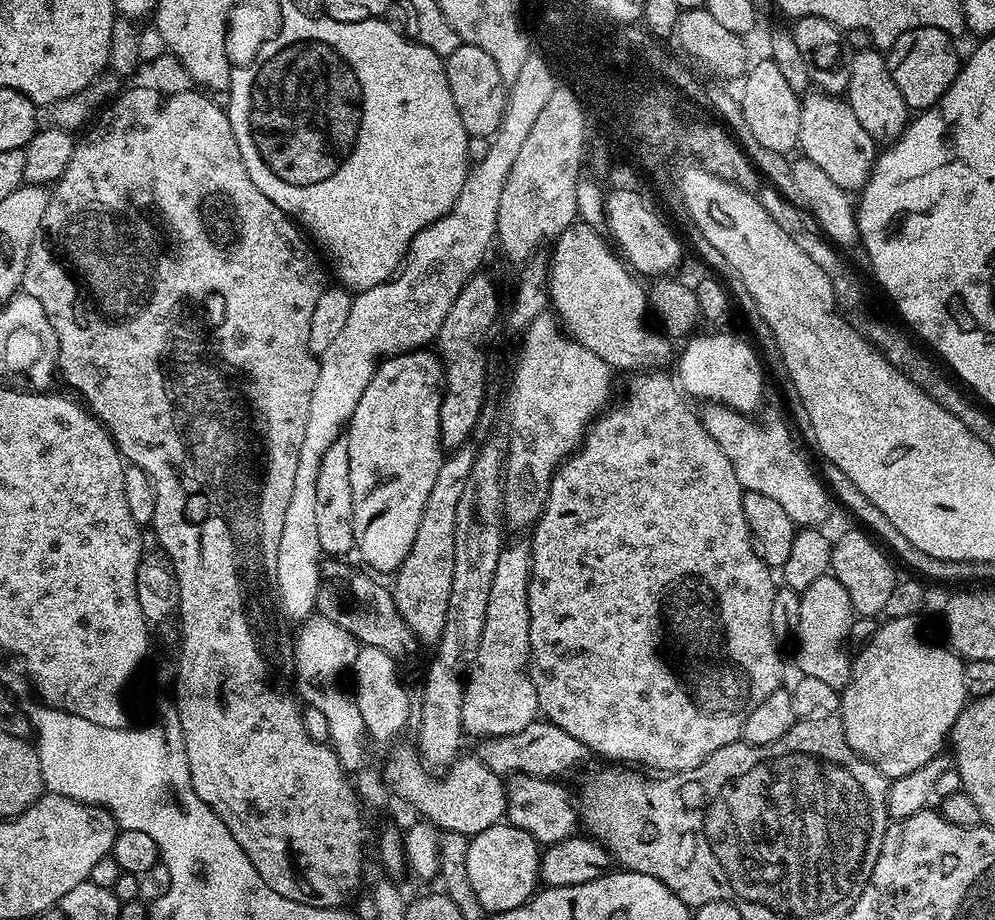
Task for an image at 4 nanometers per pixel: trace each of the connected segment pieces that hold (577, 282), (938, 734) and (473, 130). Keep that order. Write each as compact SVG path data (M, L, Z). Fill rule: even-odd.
M575 222L556 237L556 249L550 255L548 269L548 299L550 308L558 317L559 323L566 329L567 335L576 340L586 350L594 350L614 370L625 368L625 373L632 374L637 370L660 370L663 364L673 363L673 341L661 334L655 327L648 325L650 307L645 285L630 271L629 265L611 247L604 245L605 237L588 224Z
M904 617L897 620L889 619L884 622L884 625L877 627L871 638L869 638L867 644L859 649L855 653L852 660L852 673L848 679L848 684L842 689L842 695L844 696L840 700L840 712L838 711L838 719L840 725L844 727L844 733L846 734L846 742L850 742L852 749L858 753L858 755L864 759L870 761L872 765L878 769L883 776L889 778L895 778L897 776L905 776L906 774L914 774L914 770L918 770L918 766L926 766L926 762L930 762L934 757L941 755L943 746L945 747L946 741L949 739L954 722L958 718L958 714L965 706L966 697L968 691L964 685L964 666L965 661L961 660L951 648L940 644L928 644L926 637L920 633L917 617Z
M461 43L454 54L444 60L446 82L450 82L450 94L454 97L454 106L458 106L458 118L462 118L462 126L466 126L469 136L493 137L500 131L500 124L504 121L504 111L508 109L509 89L504 83L502 74L498 74L498 66L494 58L486 54L486 50L478 50L478 46Z

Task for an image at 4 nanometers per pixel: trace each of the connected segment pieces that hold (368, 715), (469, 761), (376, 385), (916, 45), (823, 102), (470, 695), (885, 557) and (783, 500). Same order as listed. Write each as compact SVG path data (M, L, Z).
M361 645L355 662L351 666L350 674L354 676L354 690L352 696L362 713L365 733L380 744L384 744L396 737L407 724L414 704L410 702L407 692L398 680L397 661L393 656L380 648Z
M415 747L396 748L392 757L382 765L382 775L388 788L395 795L397 792L410 807L417 808L425 821L444 832L457 832L471 838L501 823L508 811L508 803L501 773L485 766L479 755L464 755L457 755L443 774L436 775L429 771Z
M435 351L399 352L397 356L389 356L377 364L375 374L370 378L366 388L362 390L362 396L358 398L358 406L354 406L354 414L348 419L346 443L350 454L350 490L354 494L354 538L356 539L354 552L355 555L360 555L360 560L366 567L373 568L376 572L395 573L396 569L402 566L406 554L410 554L410 546L418 534L418 522L422 522L422 510L426 506L426 498L438 478L438 470L445 457L440 447L440 427L438 426L438 410L443 386L444 370L439 355Z
M915 28L899 36L887 49L890 78L894 78L894 86L902 90L902 98L909 109L923 110L934 106L956 81L962 67L962 56L956 53L952 40L949 33L937 28Z
M812 90L801 99L802 130L798 145L803 159L817 164L825 174L838 186L849 193L856 194L868 183L872 167L876 164L878 155L877 141L866 130L858 118L850 110L847 99L836 94Z
M511 541L501 549L486 606L481 645L464 681L462 722L468 736L509 736L520 733L539 717L540 703L529 672L528 584L531 572L532 548L529 541Z
M859 531L844 532L840 537L835 537L830 572L838 578L838 582L842 582L842 586L846 586L846 594L850 594L853 613L857 617L876 618L883 613L886 602L889 601L890 594L897 584L897 565L890 559L889 553L867 531Z
M708 402L703 408L699 418L710 438L722 446L722 454L730 458L730 466L734 466L734 474L738 474L738 482L745 492L757 492L766 494L766 498L774 498L774 502L778 502L778 506L782 506L782 510L786 510L798 526L823 525L823 520L828 516L829 493L822 480L820 485L819 478L812 473L803 454L796 449L782 421L768 420L765 424L755 424L751 415L736 412L724 404Z

